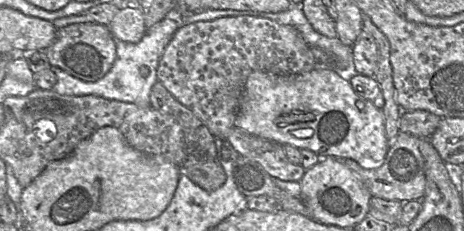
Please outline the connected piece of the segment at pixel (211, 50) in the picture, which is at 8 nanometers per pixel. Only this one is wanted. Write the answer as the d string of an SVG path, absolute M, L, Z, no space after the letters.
M254 16L197 21L177 29L157 68L157 79L189 108L215 138L226 139L234 128L248 76L254 71L278 75L305 73L317 67L306 41L289 25Z

